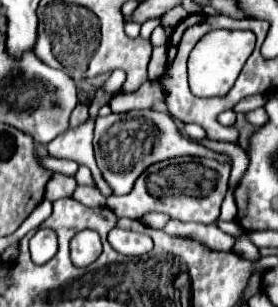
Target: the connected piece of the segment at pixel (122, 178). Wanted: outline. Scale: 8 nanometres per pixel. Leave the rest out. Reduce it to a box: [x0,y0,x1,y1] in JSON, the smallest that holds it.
[94,109,230,195]

